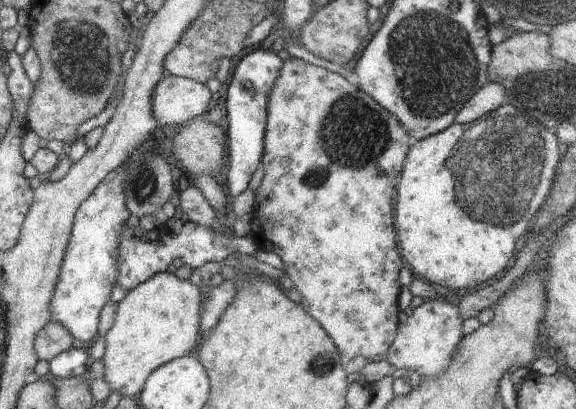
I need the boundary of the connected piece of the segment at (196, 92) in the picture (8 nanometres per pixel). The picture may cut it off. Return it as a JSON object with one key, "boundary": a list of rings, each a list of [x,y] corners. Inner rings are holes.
{"boundary":[[[166,74],[157,84],[151,97],[151,115],[157,119],[157,125],[179,125],[192,121],[194,118],[203,117],[208,110],[208,103],[212,93],[207,84]]]}

